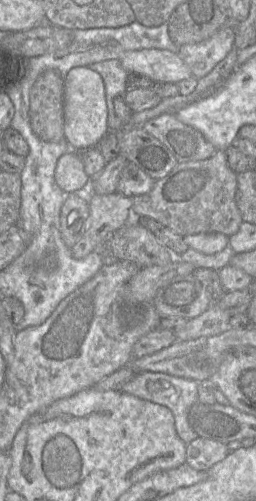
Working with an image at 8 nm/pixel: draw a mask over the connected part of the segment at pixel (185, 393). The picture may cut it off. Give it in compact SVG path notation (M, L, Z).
M161 372L139 373L119 391L163 405L170 409L174 417L176 433L185 444L189 444L199 437L188 422L188 413L191 406L197 401L206 404L216 403L214 387L208 381L197 383L194 380L176 377Z

